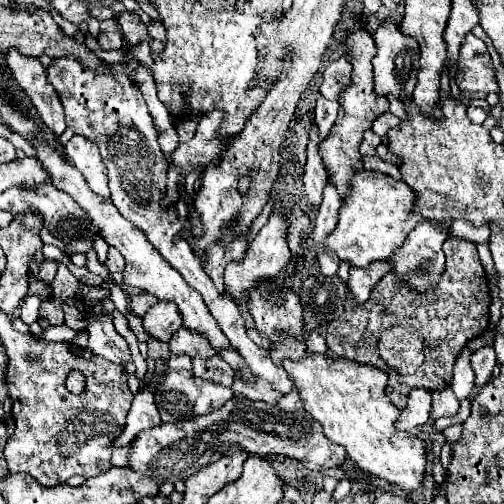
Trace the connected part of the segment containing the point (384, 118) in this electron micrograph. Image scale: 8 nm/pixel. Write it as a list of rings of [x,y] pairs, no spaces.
[[[386,112],[386,114],[382,114],[376,122],[374,122],[374,126],[372,126],[372,130],[380,136],[380,138],[386,138],[386,134],[388,134],[388,130],[392,130],[392,128],[396,128],[400,124],[400,118],[396,118],[394,114],[390,114],[390,112]]]

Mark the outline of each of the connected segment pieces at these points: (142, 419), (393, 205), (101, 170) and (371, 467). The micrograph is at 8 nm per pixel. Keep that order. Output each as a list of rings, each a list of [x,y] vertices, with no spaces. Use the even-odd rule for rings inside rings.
[[[144,388],[134,396],[132,408],[126,416],[126,428],[114,440],[112,448],[126,448],[142,430],[154,428],[158,424],[160,424],[160,416],[158,416],[158,410],[154,404],[154,394],[150,388]]]
[[[368,170],[356,172],[352,178],[352,192],[348,194],[348,198],[342,200],[338,226],[326,238],[326,249],[334,250],[340,260],[350,262],[352,266],[368,266],[368,262],[374,260],[388,260],[404,244],[409,233],[424,220],[422,216],[412,211],[414,204],[416,204],[416,192],[404,180],[394,180],[392,176],[380,172],[368,172]]]
[[[72,136],[72,140],[64,146],[64,152],[74,162],[74,166],[84,174],[88,186],[102,198],[110,198],[108,172],[98,148],[84,136]]]
[[[306,354],[302,360],[284,360],[282,366],[300,390],[306,412],[320,422],[326,438],[334,444],[342,444],[348,458],[362,468],[368,476],[380,478],[404,494],[418,490],[426,476],[426,442],[416,434],[396,430],[400,410],[390,402],[386,394],[388,374],[366,364],[356,364],[344,358],[332,360],[324,354]]]

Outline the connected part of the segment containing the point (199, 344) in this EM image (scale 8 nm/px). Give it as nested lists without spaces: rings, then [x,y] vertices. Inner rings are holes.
[[[176,330],[172,340],[168,342],[174,356],[190,356],[190,358],[210,358],[216,350],[210,346],[210,342],[192,330]]]

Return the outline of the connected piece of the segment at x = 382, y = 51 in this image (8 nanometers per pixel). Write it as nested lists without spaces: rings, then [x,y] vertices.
[[[384,24],[374,34],[376,42],[376,56],[372,58],[372,70],[374,70],[374,94],[376,96],[394,96],[400,102],[408,102],[412,96],[412,90],[416,86],[416,74],[418,74],[418,60],[420,50],[416,40],[410,36],[404,36],[398,28],[398,24]]]

